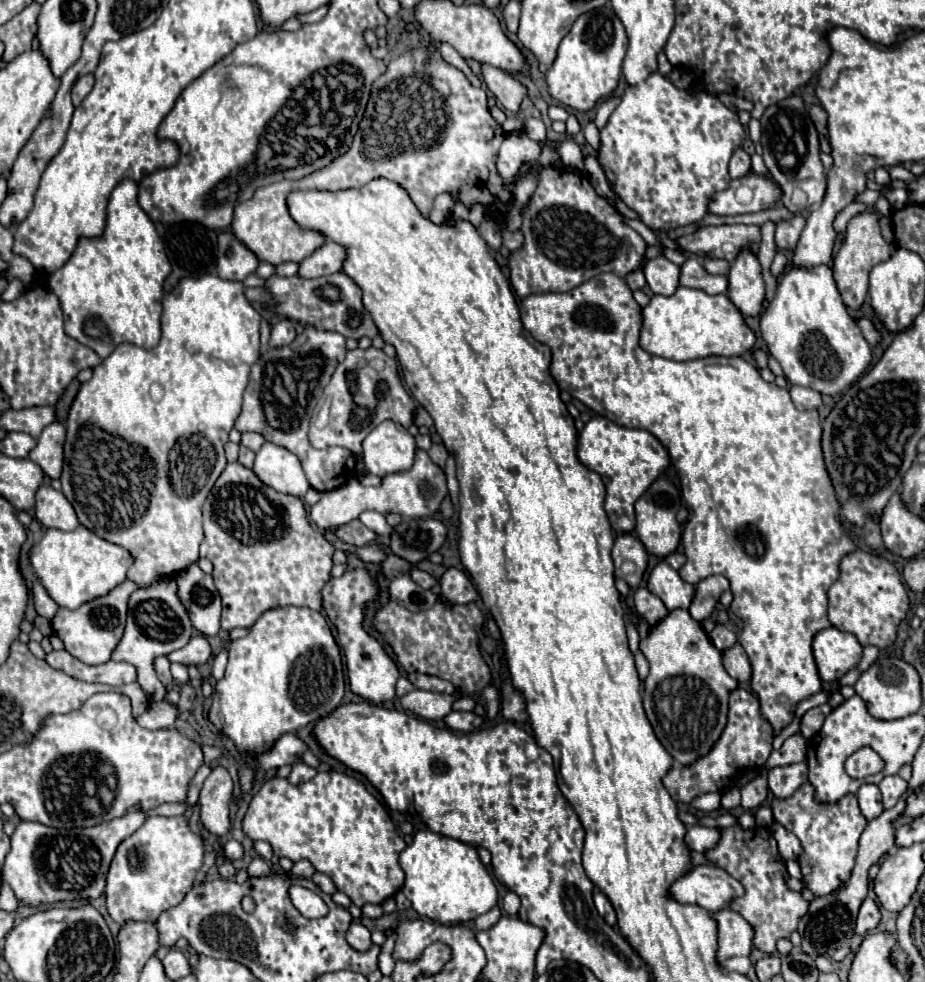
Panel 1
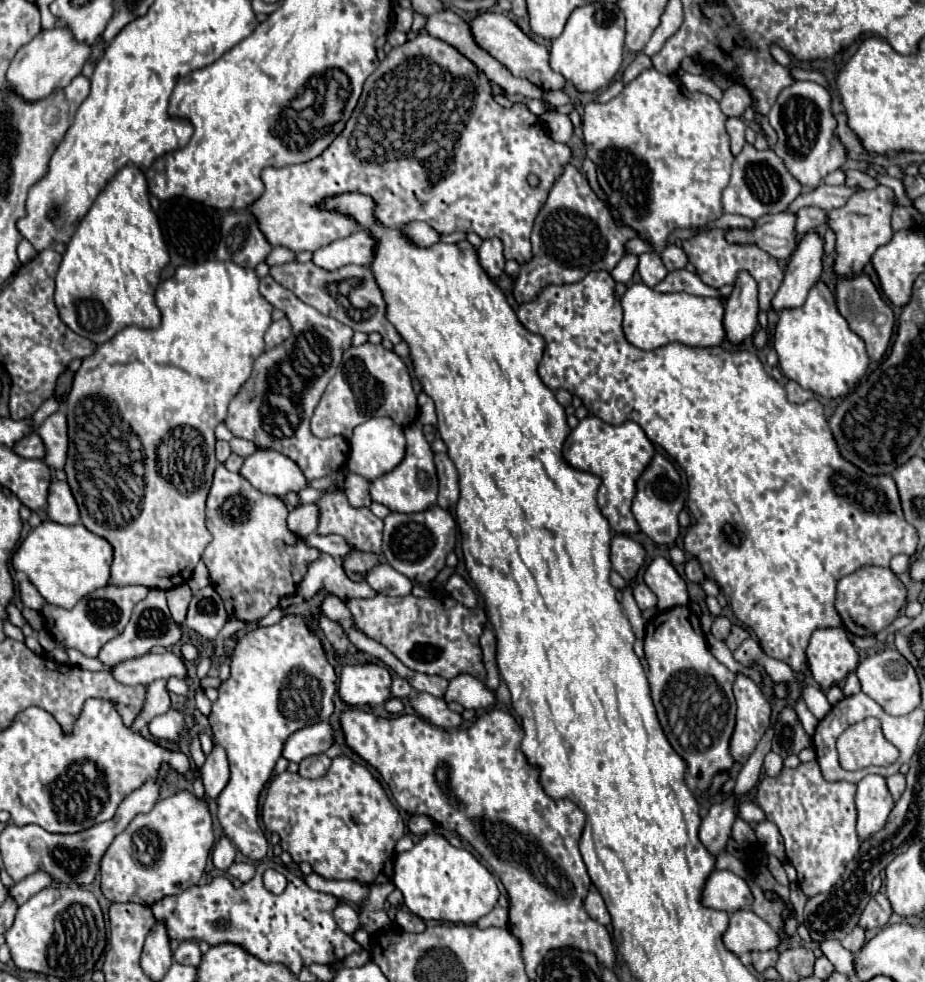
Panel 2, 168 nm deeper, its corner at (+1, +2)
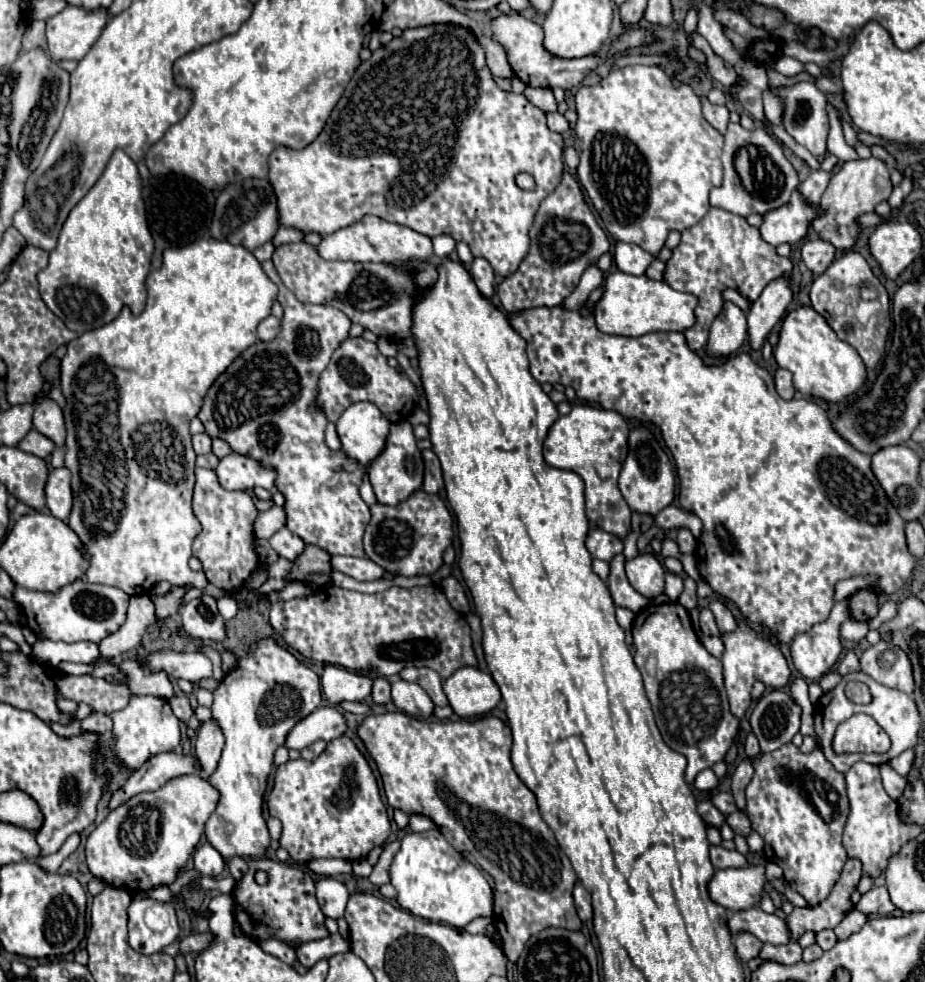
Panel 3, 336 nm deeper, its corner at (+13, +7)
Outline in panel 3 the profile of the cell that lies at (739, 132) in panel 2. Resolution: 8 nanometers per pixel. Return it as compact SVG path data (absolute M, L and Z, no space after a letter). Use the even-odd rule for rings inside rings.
M703 97L703 115L709 121L709 125L713 125L719 133L727 131L729 125L729 109L721 107L721 105L711 105L705 97Z

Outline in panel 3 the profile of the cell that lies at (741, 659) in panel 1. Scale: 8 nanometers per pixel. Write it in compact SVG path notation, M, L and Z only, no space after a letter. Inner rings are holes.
M713 601L709 605L709 609L713 611L715 619L717 619L717 627L719 627L719 633L731 633L737 629L737 621L735 617L731 615L731 611L721 603L721 601Z

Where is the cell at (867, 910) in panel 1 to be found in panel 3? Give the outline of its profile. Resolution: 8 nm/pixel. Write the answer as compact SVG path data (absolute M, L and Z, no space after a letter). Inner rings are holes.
M871 887L867 893L861 895L859 903L855 905L857 911L865 913L867 917L875 915L889 915L895 911L895 905L889 899L889 893L885 887Z

